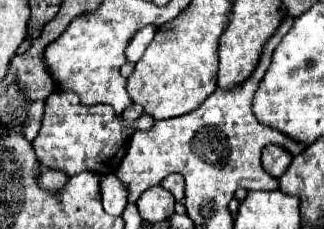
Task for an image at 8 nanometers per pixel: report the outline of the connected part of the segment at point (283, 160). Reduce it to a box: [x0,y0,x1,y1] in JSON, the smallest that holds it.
[261,146,291,178]

